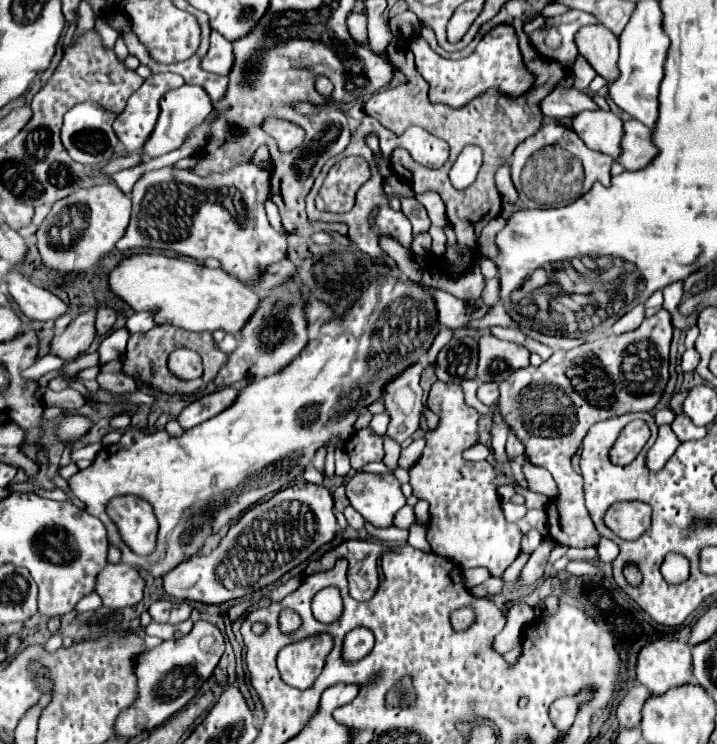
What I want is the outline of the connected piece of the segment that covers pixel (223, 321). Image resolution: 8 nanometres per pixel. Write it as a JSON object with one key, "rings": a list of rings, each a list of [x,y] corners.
{"rings":[[[138,253],[138,255],[132,255],[132,257],[126,257],[112,273],[110,273],[110,289],[120,297],[124,299],[134,311],[156,311],[156,323],[170,323],[170,325],[176,325],[176,327],[182,327],[182,329],[188,329],[188,331],[218,331],[222,329],[224,333],[230,333],[230,335],[238,335],[240,329],[244,329],[244,325],[248,323],[248,317],[252,317],[252,313],[256,311],[256,305],[260,305],[262,297],[258,293],[254,293],[250,287],[246,287],[242,281],[236,281],[236,277],[230,277],[228,273],[224,273],[222,269],[208,269],[204,271],[204,265],[196,263],[196,261],[188,261],[188,259],[170,259],[170,257],[164,257],[164,255],[158,255],[158,253]]]}

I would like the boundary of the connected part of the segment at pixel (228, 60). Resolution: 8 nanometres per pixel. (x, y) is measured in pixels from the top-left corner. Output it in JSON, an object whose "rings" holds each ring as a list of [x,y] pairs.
{"rings":[[[212,31],[210,35],[210,49],[201,61],[201,67],[218,75],[227,76],[234,63],[234,53],[232,53],[232,43],[224,39],[220,33]]]}

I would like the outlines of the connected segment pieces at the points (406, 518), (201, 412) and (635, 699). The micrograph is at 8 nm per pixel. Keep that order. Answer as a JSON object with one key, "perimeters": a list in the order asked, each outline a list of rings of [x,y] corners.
{"perimeters":[[[[404,505],[404,507],[396,513],[392,525],[394,525],[394,527],[400,527],[400,529],[408,529],[412,523],[414,523],[414,511],[412,511],[410,505]]],[[[222,387],[210,395],[204,395],[184,407],[184,411],[178,415],[178,423],[184,429],[192,429],[228,409],[236,401],[236,397],[238,391],[234,387]]],[[[636,683],[628,695],[622,699],[622,703],[616,709],[620,727],[638,727],[640,725],[640,713],[644,707],[644,701],[650,697],[652,693],[648,693],[648,689],[644,689],[644,685]]]]}

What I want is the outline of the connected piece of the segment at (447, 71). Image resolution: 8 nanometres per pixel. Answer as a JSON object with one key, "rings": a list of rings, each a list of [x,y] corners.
{"rings":[[[500,23],[494,29],[490,29],[478,43],[476,51],[470,57],[460,59],[460,61],[440,57],[438,53],[430,49],[430,45],[420,35],[414,35],[414,39],[408,41],[408,49],[412,49],[414,53],[418,73],[430,83],[432,103],[444,103],[448,107],[464,107],[472,99],[486,93],[488,89],[496,89],[500,95],[510,97],[510,99],[516,99],[534,89],[536,77],[524,65],[524,59],[518,47],[518,37],[512,25]]]}

